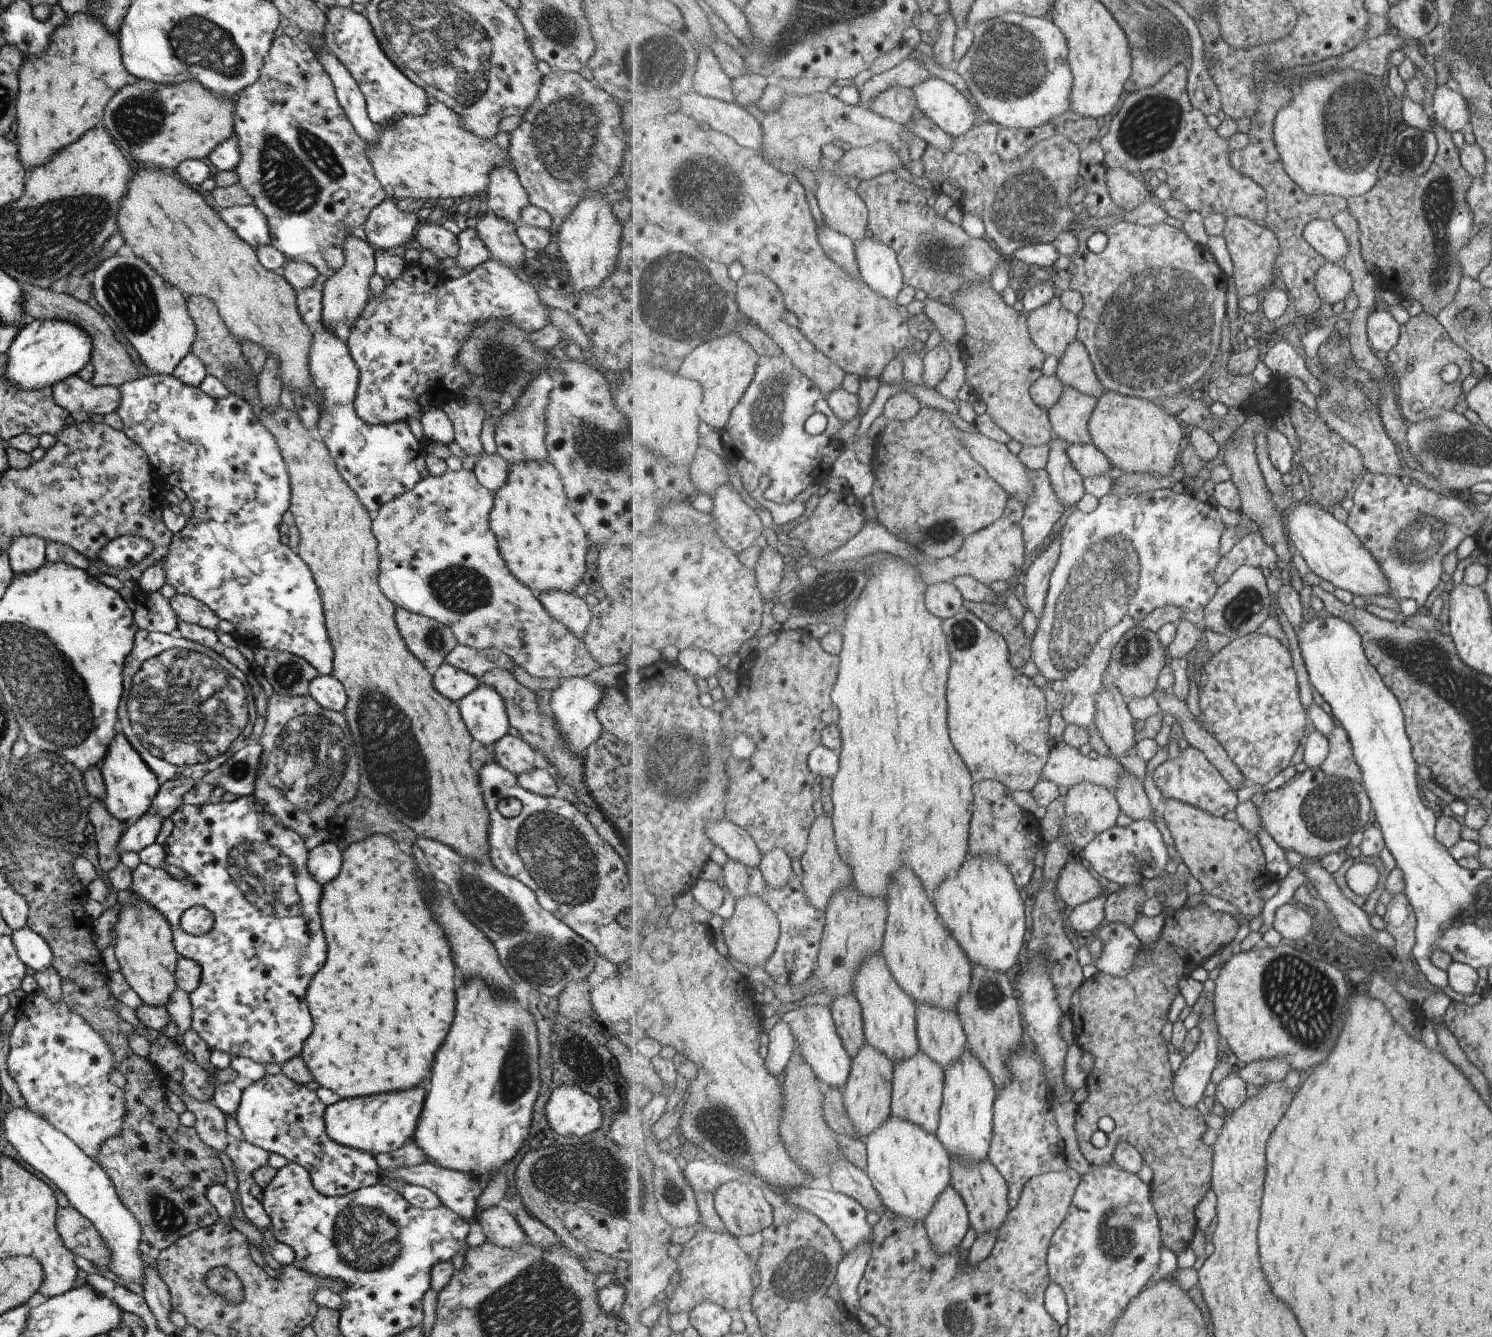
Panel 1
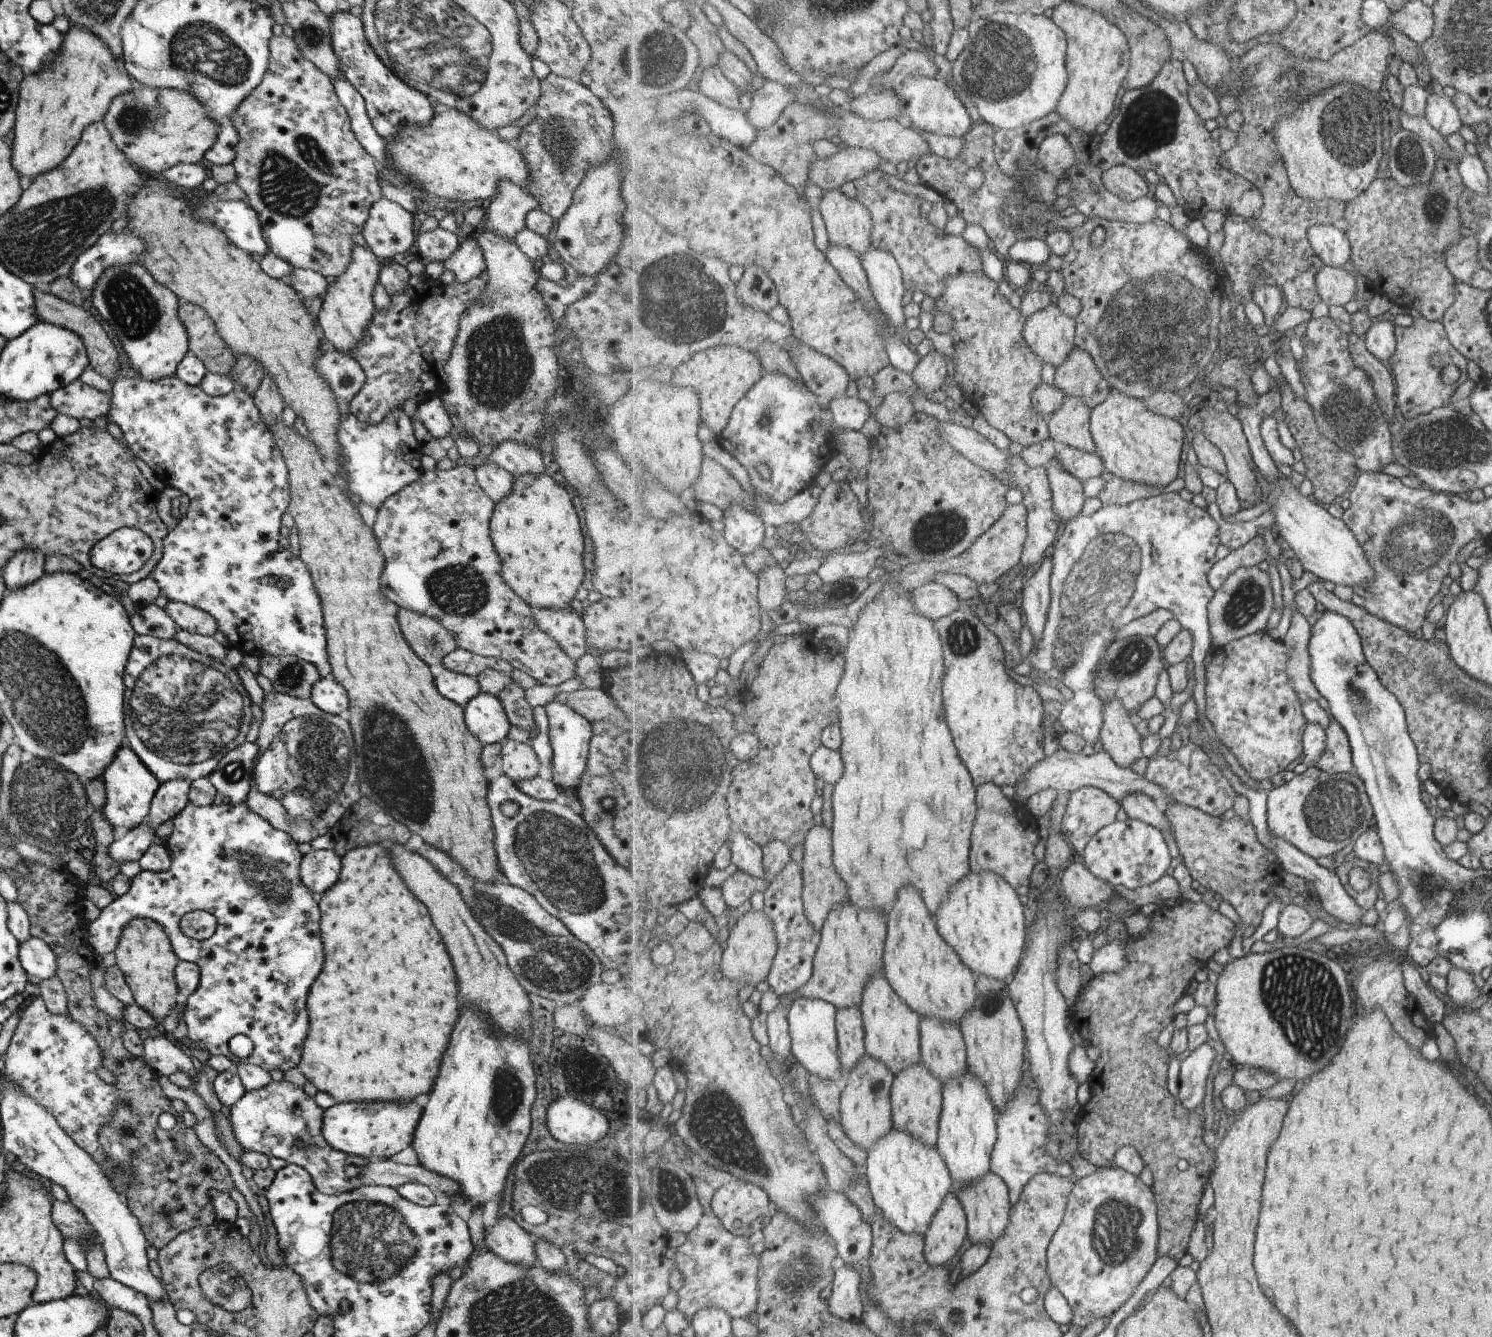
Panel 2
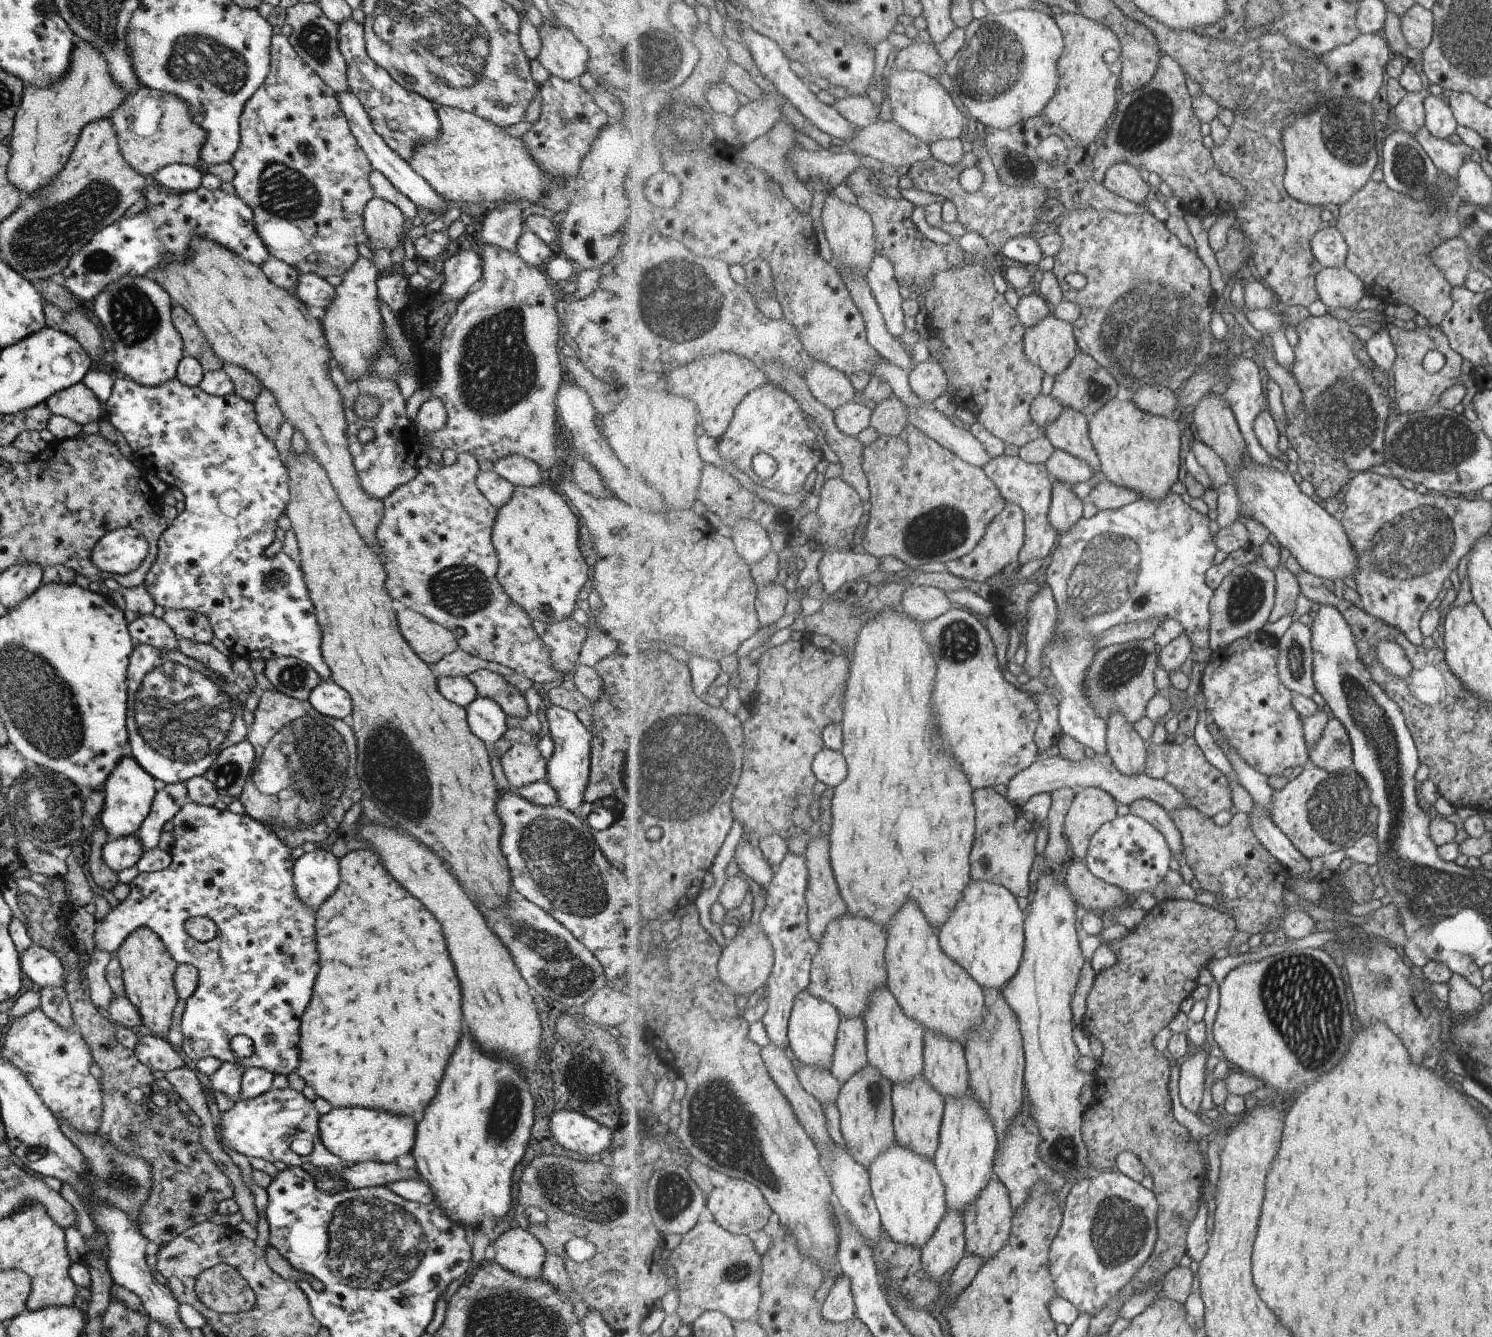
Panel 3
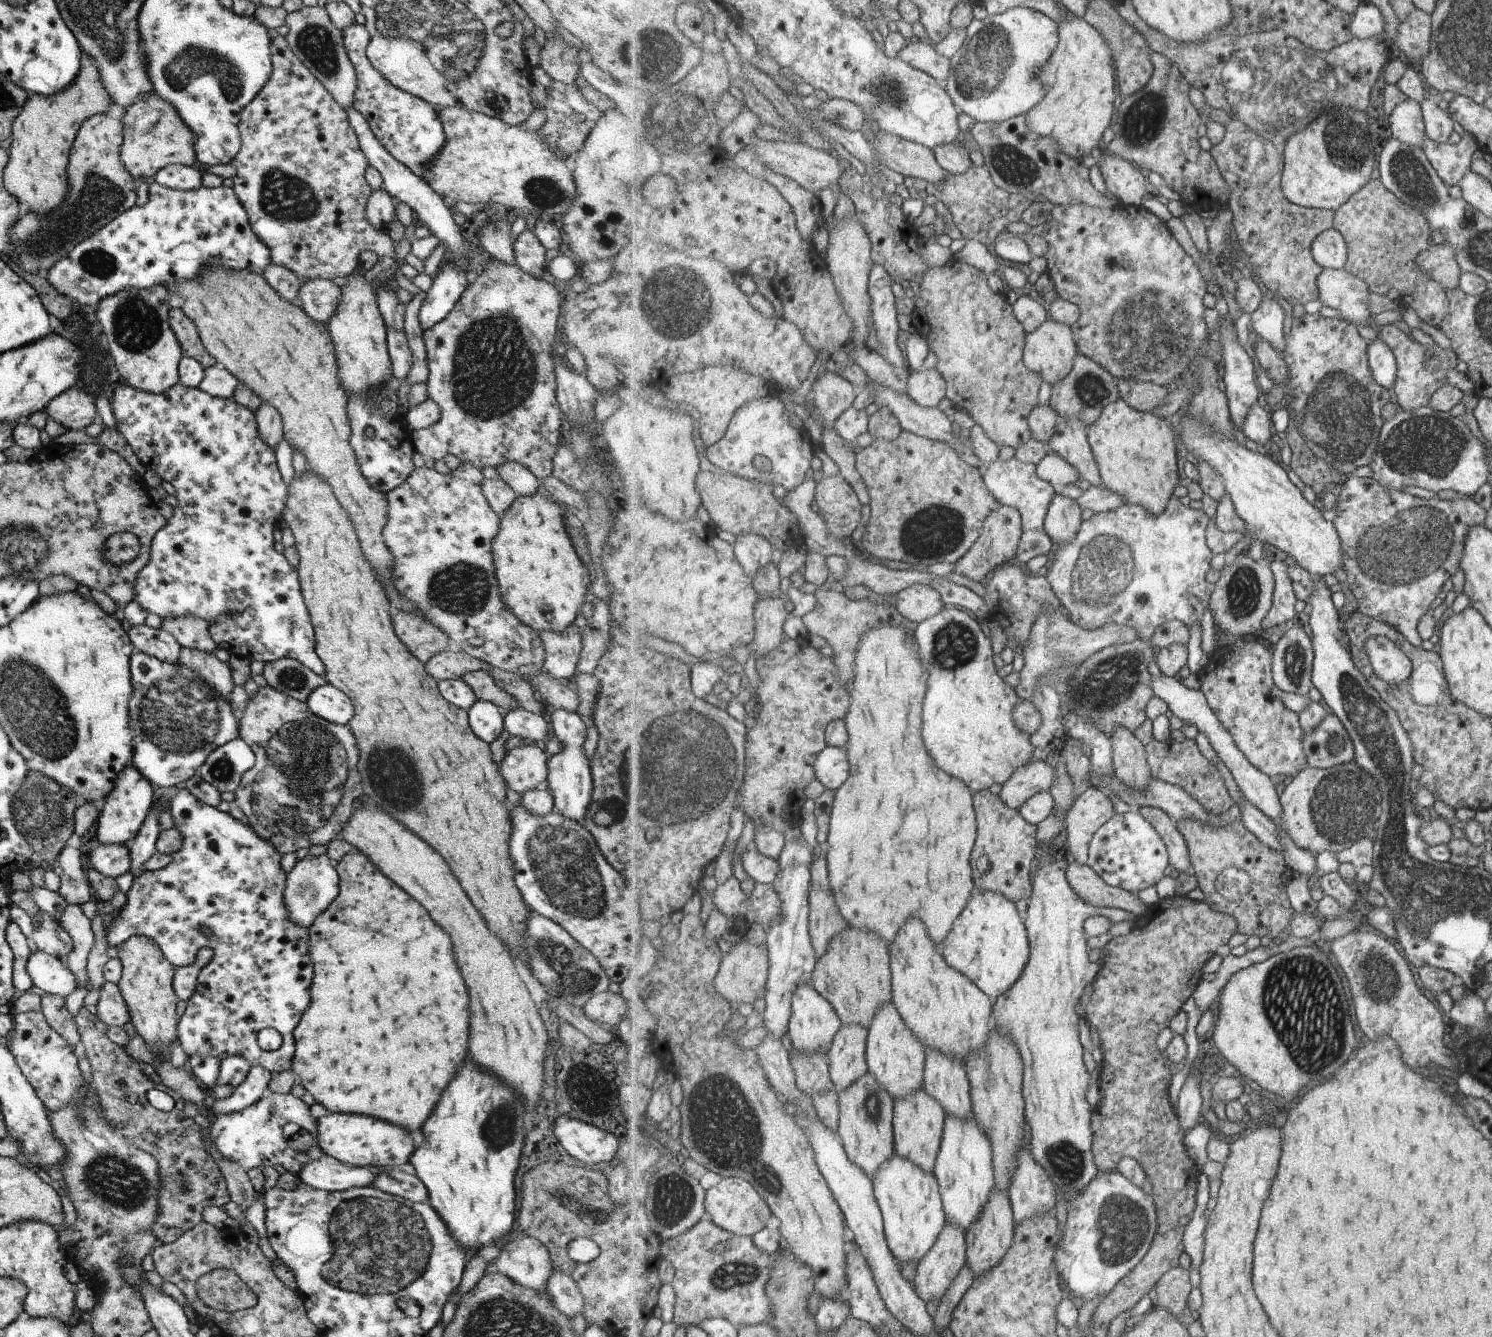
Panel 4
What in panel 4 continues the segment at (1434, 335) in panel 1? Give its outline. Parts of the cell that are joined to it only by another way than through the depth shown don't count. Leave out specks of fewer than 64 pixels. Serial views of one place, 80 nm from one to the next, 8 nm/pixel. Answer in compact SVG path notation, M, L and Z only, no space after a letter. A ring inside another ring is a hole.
M1393 323L1385 325L1378 332L1378 337L1381 340L1385 340L1389 344L1389 348L1393 350L1393 354L1396 355L1398 362L1398 379L1396 380L1396 385L1394 386L1395 397L1397 403L1404 410L1417 410L1417 408L1422 408L1427 406L1427 399L1439 388L1448 384L1449 378L1447 378L1447 370L1455 368L1458 362L1458 356L1453 352L1451 347L1446 349L1439 348L1435 344L1432 347L1423 346L1419 344L1415 338L1409 334L1408 328L1399 323ZM1431 348L1439 348L1439 358L1443 360L1443 368L1439 368L1435 374L1429 374L1425 370L1425 362L1431 354Z

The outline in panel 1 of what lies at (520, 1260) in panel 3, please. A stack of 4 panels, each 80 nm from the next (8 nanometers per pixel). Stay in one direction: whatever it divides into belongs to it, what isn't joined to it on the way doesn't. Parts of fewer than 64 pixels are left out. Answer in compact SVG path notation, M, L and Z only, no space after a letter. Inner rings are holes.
M489 1206L489 1208L481 1208L479 1214L477 1214L477 1229L485 1237L485 1242L493 1244L499 1248L513 1248L513 1246L521 1246L523 1242L528 1241L528 1237L525 1236L523 1228L517 1224L509 1214L507 1210L501 1208L501 1206Z

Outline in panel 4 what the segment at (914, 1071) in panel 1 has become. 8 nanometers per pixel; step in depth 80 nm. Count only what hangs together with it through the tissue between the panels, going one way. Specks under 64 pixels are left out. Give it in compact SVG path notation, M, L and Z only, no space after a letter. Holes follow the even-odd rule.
M924 1088L911 1094L909 1098L899 1098L894 1106L894 1134L896 1155L909 1158L909 1162L917 1164L921 1170L935 1175L937 1158L940 1154L945 1134L945 1122L948 1121L945 1108L941 1102L929 1096Z

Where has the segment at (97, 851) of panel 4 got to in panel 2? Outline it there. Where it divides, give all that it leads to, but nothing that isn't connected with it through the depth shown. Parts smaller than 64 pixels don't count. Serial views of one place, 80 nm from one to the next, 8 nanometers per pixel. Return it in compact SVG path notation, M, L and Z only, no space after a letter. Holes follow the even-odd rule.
M141 822L135 828L131 828L125 836L111 842L107 846L107 854L119 865L127 861L139 861L143 852L154 842L154 832L151 832L147 824Z

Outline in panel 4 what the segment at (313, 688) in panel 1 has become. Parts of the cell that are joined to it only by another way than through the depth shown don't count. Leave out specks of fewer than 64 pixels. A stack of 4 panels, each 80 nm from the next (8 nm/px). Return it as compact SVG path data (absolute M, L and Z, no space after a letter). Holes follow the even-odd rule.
M328 683L315 688L305 704L311 714L331 724L347 724L349 718L353 716L349 698Z

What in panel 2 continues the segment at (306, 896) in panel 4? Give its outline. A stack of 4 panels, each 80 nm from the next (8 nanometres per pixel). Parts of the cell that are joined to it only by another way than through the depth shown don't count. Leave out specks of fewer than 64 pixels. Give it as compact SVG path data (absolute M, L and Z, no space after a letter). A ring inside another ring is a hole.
M313 850L301 856L297 878L315 898L329 890L339 878L340 857L332 850Z

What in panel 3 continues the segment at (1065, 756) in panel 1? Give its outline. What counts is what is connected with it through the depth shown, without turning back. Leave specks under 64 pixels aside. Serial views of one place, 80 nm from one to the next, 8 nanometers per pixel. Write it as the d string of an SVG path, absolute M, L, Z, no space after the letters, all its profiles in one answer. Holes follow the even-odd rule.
M1096 753L1092 758L1085 758L1085 762L1081 764L1073 764L1071 760L1067 760L1065 756L1048 758L1044 756L1039 758L1032 766L1021 770L1007 787L1006 798L1009 802L1013 802L1015 806L1025 807L1033 796L1042 793L1053 793L1061 788L1075 788L1075 786L1083 786L1084 788L1100 787L1108 794L1111 794L1119 804L1131 806L1137 800L1151 800L1159 806L1163 806L1171 815L1177 810L1187 810L1191 808L1190 801L1185 797L1181 790L1177 790L1175 786L1171 786L1165 780L1151 778L1145 773L1139 776L1127 776L1119 771L1109 755L1101 756Z

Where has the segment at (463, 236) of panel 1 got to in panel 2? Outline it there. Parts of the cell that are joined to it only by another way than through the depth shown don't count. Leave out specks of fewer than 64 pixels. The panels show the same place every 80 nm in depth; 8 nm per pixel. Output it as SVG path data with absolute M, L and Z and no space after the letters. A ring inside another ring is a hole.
M473 235L460 237L458 248L446 260L443 268L454 274L453 282L467 284L471 278L477 278L484 270L484 260Z

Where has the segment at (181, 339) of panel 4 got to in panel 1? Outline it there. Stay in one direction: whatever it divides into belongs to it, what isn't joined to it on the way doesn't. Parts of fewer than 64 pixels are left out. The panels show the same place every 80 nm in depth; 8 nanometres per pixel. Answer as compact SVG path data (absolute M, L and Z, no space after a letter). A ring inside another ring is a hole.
M191 294L185 297L185 308L189 312L189 318L193 322L195 328L195 339L191 344L190 353L195 356L198 360L201 360L203 367L205 368L205 373L210 376L215 376L223 382L223 386L229 390L230 394L235 394L239 398L245 398L245 402L251 406L251 412L257 416L257 420L261 422L261 425L273 436L275 440L278 452L285 464L288 480L290 484L290 502L288 510L293 515L293 522L297 530L299 531L299 543L297 544L297 555L301 558L301 561L307 566L310 571L312 580L317 588L317 593L319 594L319 599L322 603L322 612L324 616L324 626L327 628L327 638L333 652L333 676L341 682L341 686L345 686L345 694L347 694L347 704L343 708L345 712L345 720L349 724L349 732L351 732L351 738L353 738L353 748L356 751L356 760L358 766L358 792L361 792L365 798L381 804L387 812L393 812L393 816L403 822L405 826L409 826L415 834L419 836L427 836L427 838L433 838L433 840L441 840L445 842L447 846L453 846L453 850L457 850L457 856L471 856L475 862L485 862L488 858L489 846L488 846L488 820L487 810L485 810L485 804L481 802L481 790L477 786L477 774L471 770L469 762L467 762L467 756L469 756L469 744L471 744L471 736L465 724L461 721L461 716L459 710L457 709L457 704L447 698L441 696L435 691L432 684L432 676L428 674L427 670L419 664L419 660L414 658L407 652L401 636L397 628L395 628L395 622L393 622L394 613L397 608L381 594L379 586L377 586L378 578L378 564L379 564L379 554L377 553L377 542L373 537L370 530L370 519L368 518L368 511L363 507L363 504L357 500L357 496L351 491L351 488L345 484L341 479L341 476L337 473L336 467L334 466L331 456L329 456L329 450L325 447L325 444L320 441L313 430L306 430L301 426L299 418L295 416L295 411L285 410L281 405L274 410L273 413L267 414L259 400L257 400L257 390L256 383L257 378L253 375L249 364L247 364L246 359L241 354L240 344L231 334L229 330L225 328L225 324L221 322L219 314L217 314L217 308L213 306L213 302L209 302L209 298L201 296L201 294Z

